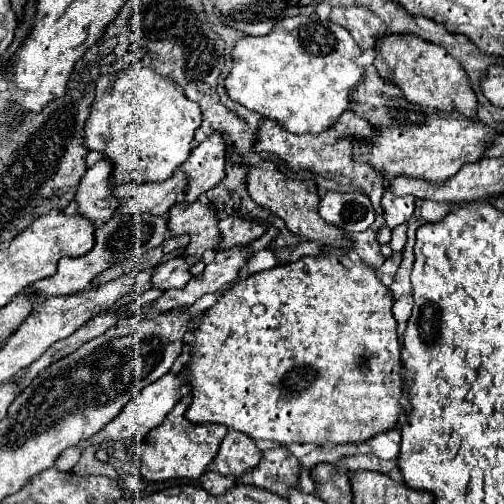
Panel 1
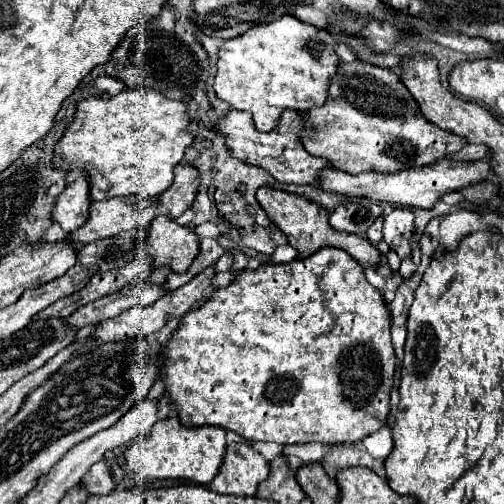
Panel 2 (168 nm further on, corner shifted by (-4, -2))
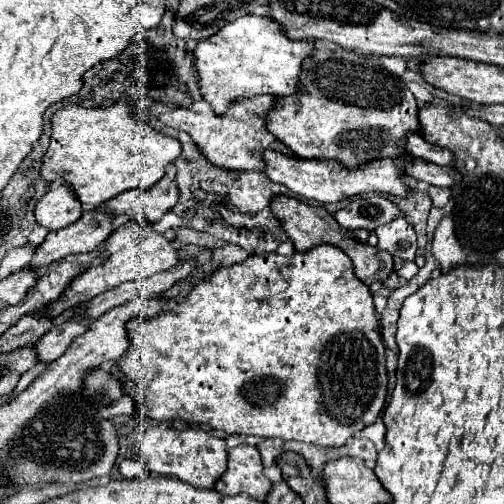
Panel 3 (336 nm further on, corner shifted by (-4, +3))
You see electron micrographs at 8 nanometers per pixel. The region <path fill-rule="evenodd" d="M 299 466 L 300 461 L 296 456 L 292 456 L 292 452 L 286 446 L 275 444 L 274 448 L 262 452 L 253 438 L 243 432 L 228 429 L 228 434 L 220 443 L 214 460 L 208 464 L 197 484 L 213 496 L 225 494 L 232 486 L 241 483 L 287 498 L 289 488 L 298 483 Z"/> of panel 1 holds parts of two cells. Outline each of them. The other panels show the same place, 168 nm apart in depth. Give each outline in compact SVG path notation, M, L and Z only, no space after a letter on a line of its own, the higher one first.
M228 429L214 460L208 464L197 484L213 496L225 494L237 484L239 476L255 468L261 457L262 451L253 438Z
M274 445L262 452L255 468L239 476L237 483L262 488L283 498L289 496L289 488L297 485L300 461L286 446Z

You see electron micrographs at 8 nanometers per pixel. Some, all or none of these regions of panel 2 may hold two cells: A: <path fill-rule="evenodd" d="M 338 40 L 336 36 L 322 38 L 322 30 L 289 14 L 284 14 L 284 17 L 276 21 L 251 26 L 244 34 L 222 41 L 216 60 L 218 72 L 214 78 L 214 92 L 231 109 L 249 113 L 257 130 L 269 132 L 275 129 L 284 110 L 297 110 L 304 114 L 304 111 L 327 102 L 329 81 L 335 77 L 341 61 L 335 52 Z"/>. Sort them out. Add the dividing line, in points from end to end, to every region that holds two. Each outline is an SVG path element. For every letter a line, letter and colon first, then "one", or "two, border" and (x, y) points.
A: one

